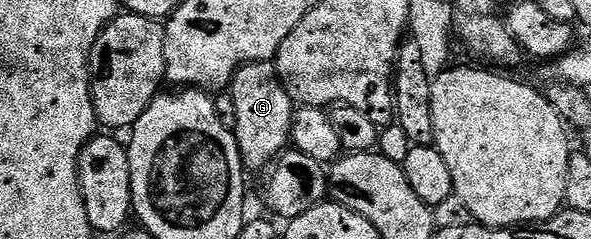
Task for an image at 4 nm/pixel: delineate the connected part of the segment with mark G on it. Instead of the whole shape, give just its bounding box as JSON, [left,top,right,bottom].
[230,62,294,171]

